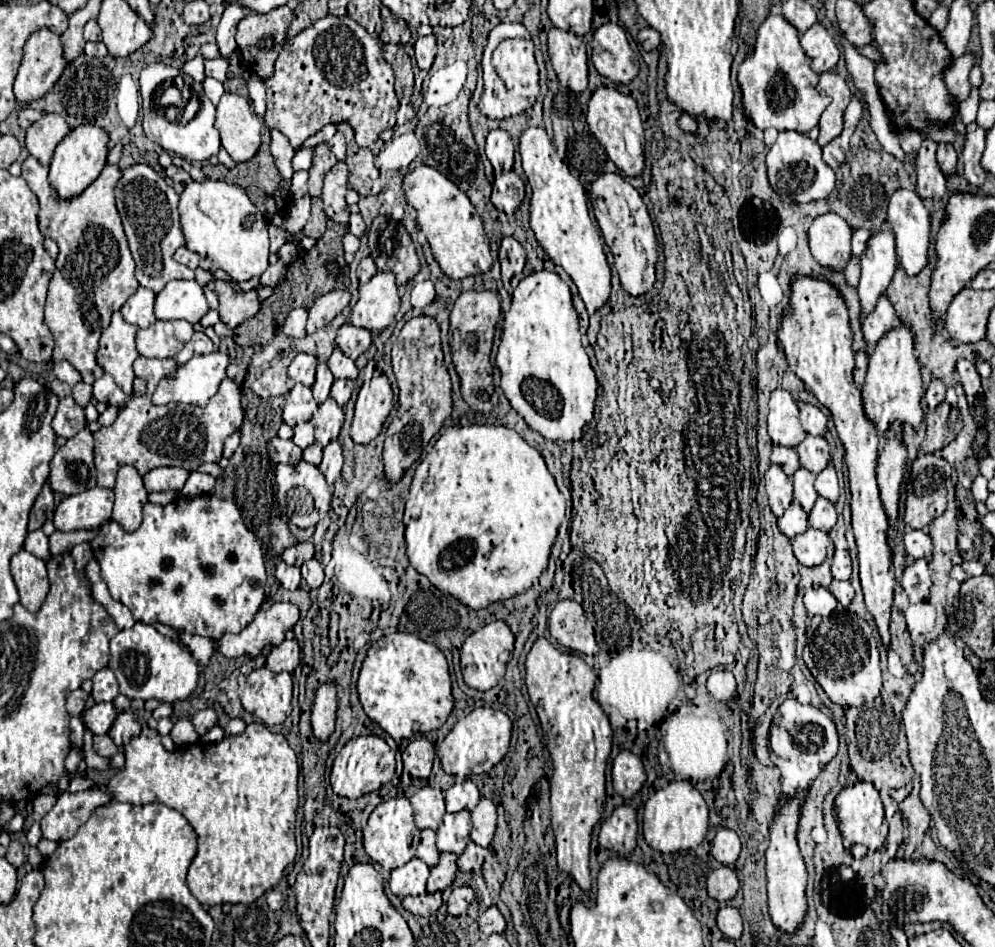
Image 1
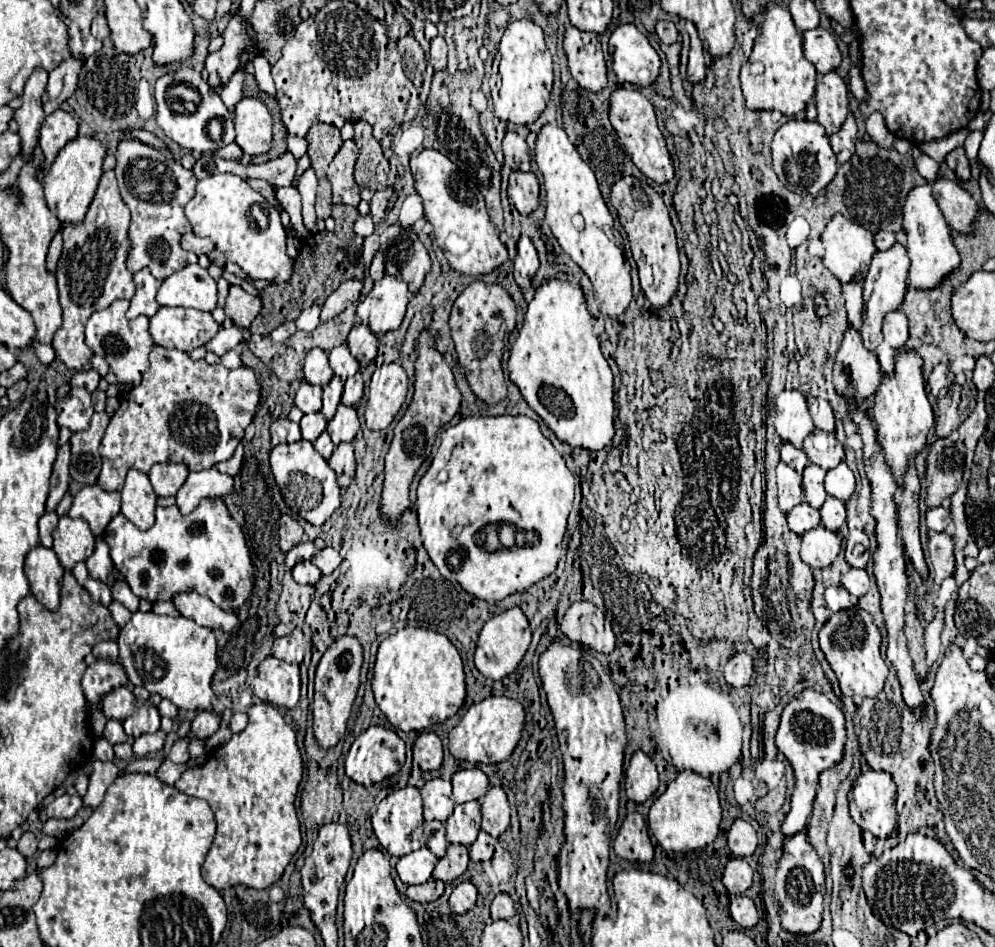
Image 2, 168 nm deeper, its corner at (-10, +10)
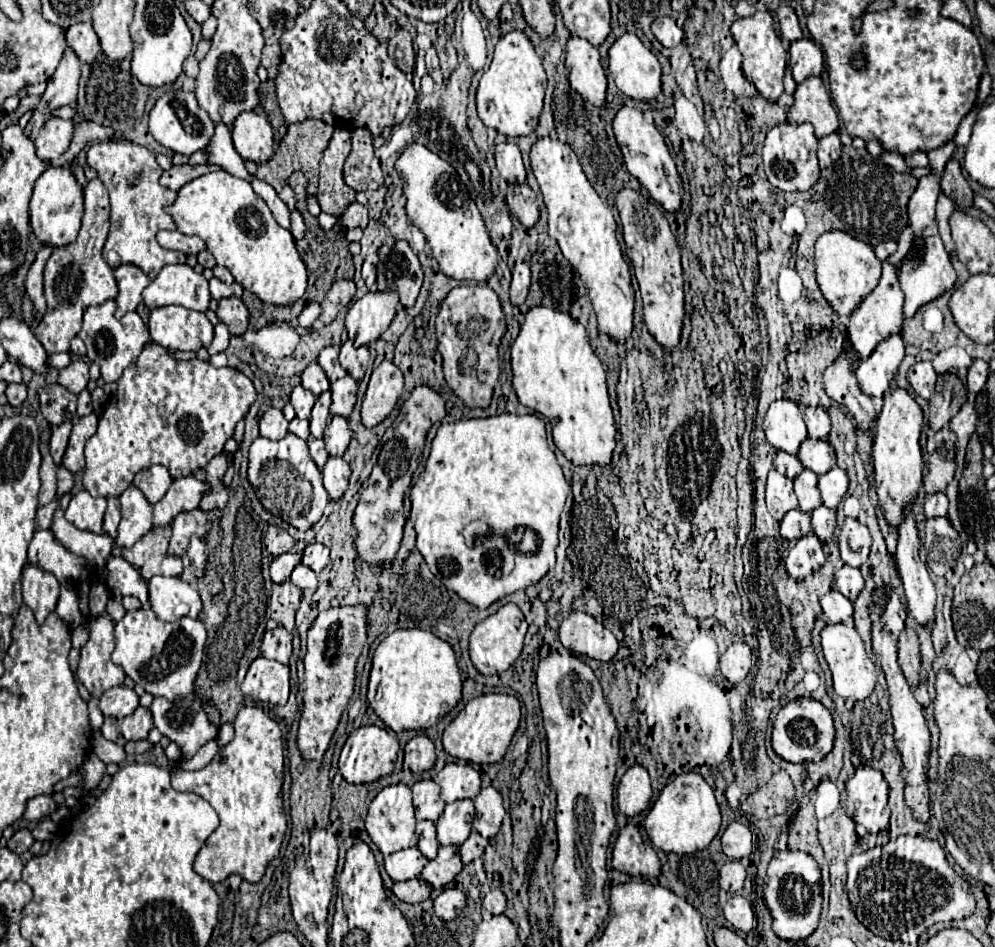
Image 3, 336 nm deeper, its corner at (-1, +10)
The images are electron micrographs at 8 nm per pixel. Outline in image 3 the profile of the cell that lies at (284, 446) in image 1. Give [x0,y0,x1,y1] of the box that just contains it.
[260,408,288,440]

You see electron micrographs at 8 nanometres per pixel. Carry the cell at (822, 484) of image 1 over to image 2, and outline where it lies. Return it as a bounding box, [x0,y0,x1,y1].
[825,462,855,502]

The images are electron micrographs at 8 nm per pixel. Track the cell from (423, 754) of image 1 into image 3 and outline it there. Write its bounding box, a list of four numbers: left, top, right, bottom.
[403,734,436,774]

